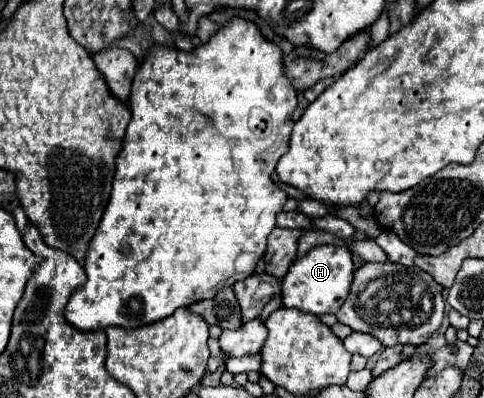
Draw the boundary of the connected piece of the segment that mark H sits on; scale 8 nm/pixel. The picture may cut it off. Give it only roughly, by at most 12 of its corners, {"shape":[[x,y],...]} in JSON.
{"shape":[[315,246],[281,286],[283,306],[335,314],[349,294],[349,248]]}

